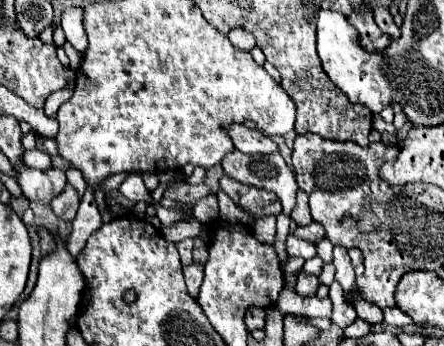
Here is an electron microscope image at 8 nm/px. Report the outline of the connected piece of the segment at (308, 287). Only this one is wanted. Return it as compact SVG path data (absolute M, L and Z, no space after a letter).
M300 270L300 272L296 274L296 286L294 286L294 290L296 290L298 296L302 296L302 298L306 298L306 296L316 296L318 286L320 286L320 282L318 282L316 276L306 274L304 270Z

